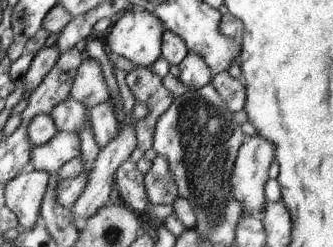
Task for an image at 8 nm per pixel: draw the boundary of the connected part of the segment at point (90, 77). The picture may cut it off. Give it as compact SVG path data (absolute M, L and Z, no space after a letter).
M85 51L81 53L81 59L69 95L89 111L94 105L110 99L109 90L99 63L89 57Z

